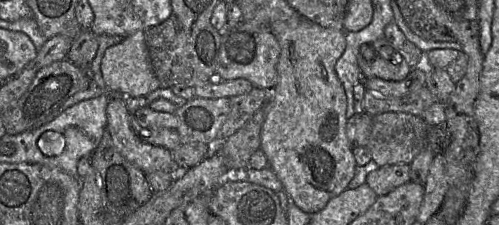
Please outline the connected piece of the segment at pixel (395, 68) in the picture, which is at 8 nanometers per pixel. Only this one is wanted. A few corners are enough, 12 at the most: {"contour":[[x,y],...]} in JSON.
{"contour":[[385,38],[360,47],[362,79],[401,81],[412,66]]}

